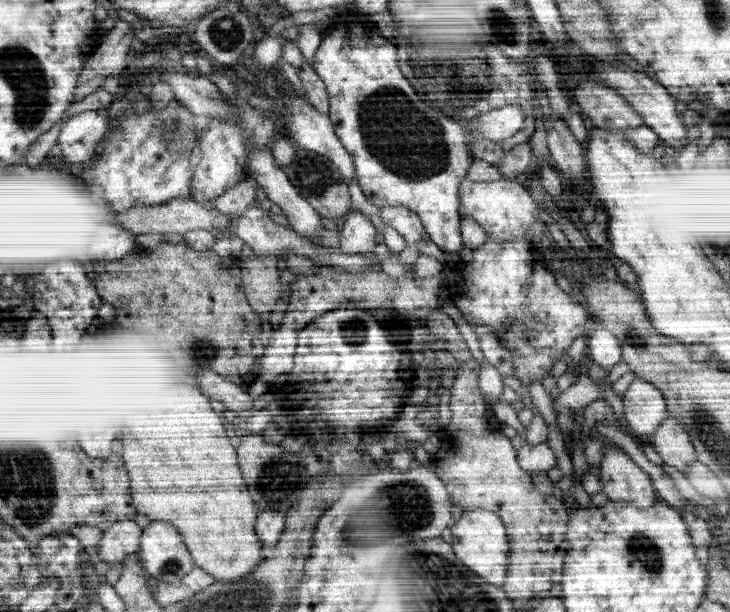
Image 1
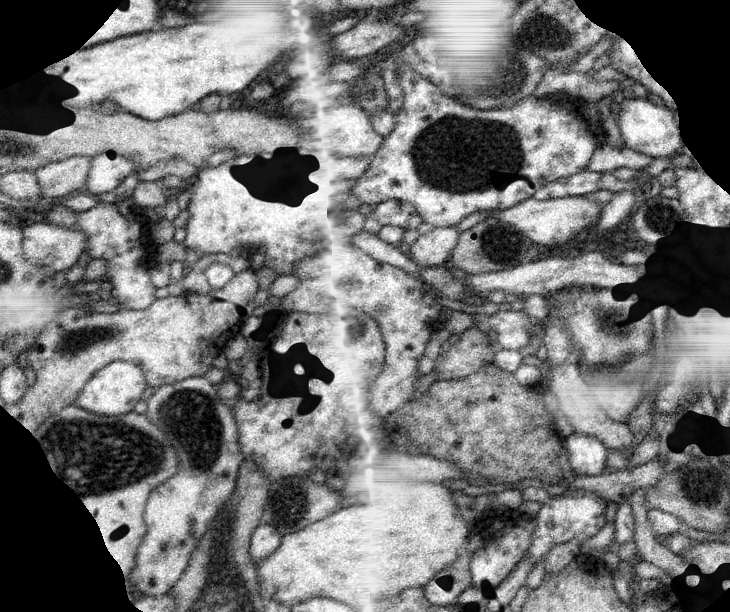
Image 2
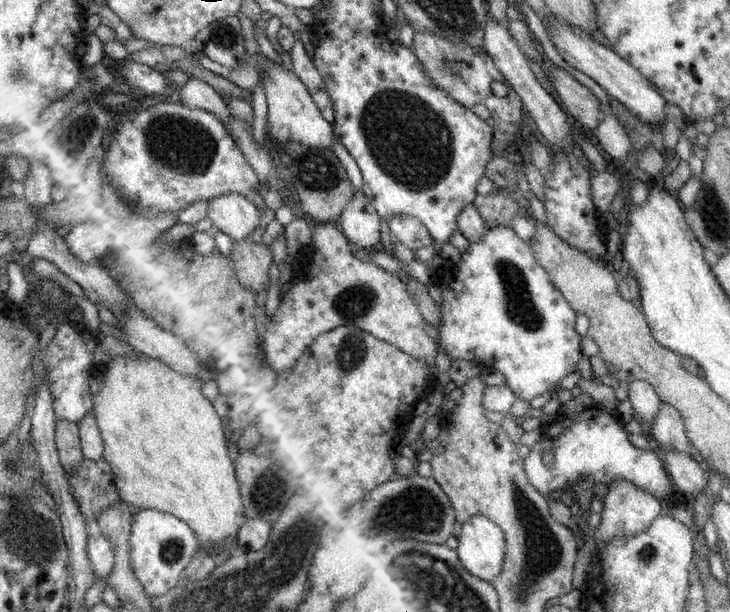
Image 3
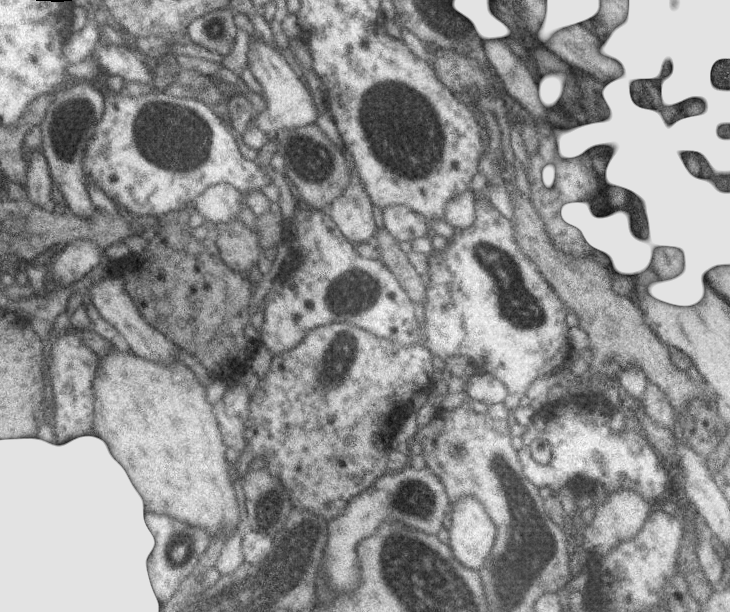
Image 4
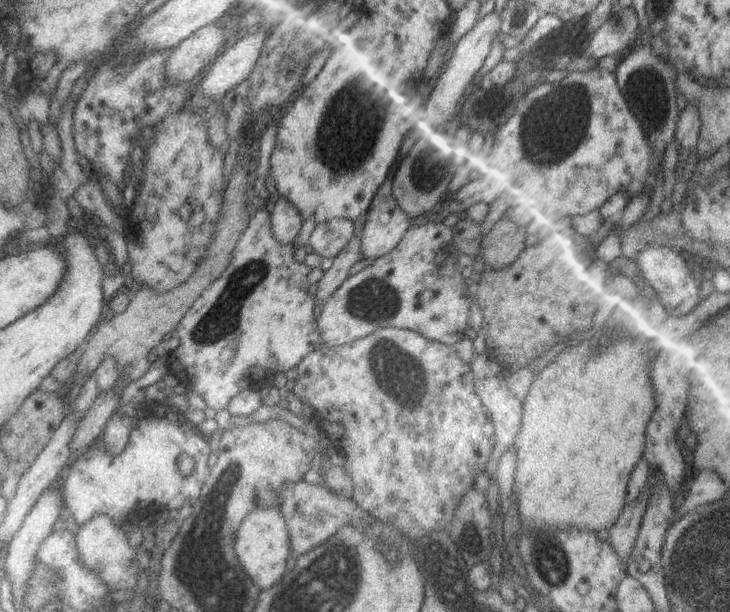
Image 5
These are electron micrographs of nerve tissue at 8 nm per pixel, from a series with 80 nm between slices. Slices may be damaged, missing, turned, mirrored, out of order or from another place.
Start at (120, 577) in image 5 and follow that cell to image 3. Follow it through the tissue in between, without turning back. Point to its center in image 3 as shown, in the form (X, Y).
(625, 510)

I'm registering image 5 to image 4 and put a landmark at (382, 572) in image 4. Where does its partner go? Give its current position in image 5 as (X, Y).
(352, 593)

